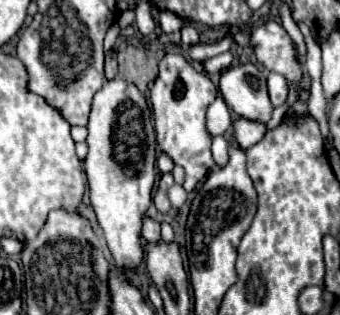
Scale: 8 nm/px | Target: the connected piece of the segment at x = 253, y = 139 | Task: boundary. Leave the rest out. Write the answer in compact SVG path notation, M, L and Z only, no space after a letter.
M239 118L239 120L233 122L233 130L235 130L235 138L241 144L241 148L247 150L249 146L257 144L259 138L265 134L265 124Z

